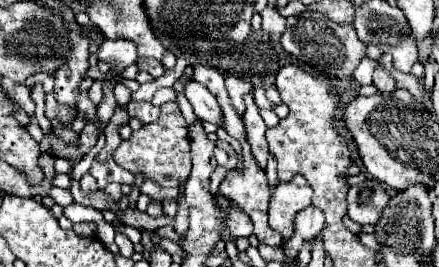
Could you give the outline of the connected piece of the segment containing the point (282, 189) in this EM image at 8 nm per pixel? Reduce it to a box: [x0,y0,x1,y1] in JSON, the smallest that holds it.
[269,174,313,240]

